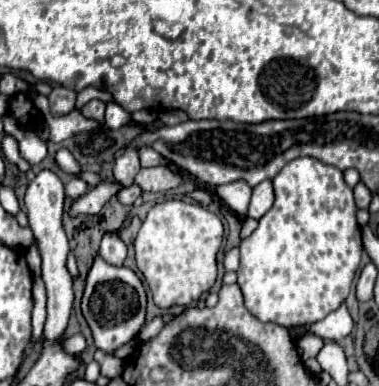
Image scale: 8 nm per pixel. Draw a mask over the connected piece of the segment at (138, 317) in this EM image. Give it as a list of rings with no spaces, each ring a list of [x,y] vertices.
[[[97,254],[87,272],[81,300],[81,312],[91,328],[95,346],[107,354],[113,354],[119,346],[133,340],[145,324],[145,306],[147,296],[137,274],[127,266],[113,266],[105,262]]]

